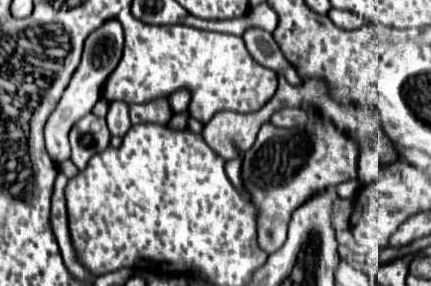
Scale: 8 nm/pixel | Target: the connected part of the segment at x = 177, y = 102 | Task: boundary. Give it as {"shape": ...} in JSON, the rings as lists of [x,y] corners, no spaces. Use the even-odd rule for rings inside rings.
{"shape":[[[181,89],[169,97],[169,105],[173,107],[173,113],[183,113],[189,107],[189,91]]]}

